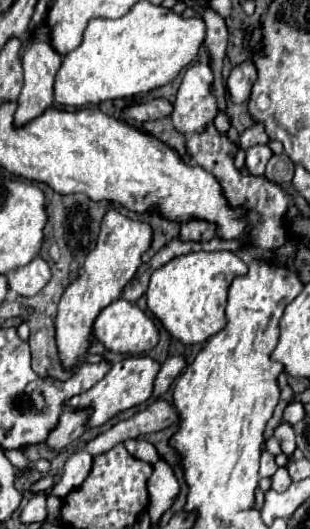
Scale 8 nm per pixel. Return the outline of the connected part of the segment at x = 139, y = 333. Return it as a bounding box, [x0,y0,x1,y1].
[92,299,158,355]

